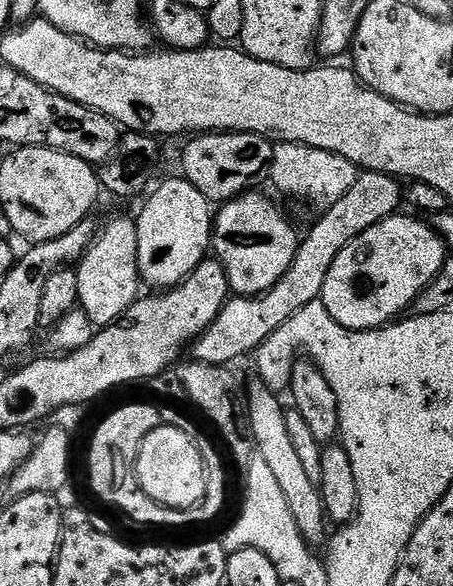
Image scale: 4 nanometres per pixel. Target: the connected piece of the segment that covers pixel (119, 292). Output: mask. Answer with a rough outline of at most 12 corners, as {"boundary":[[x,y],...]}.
{"boundary":[[137,221],[101,227],[77,263],[78,306],[95,327],[140,297]]}

